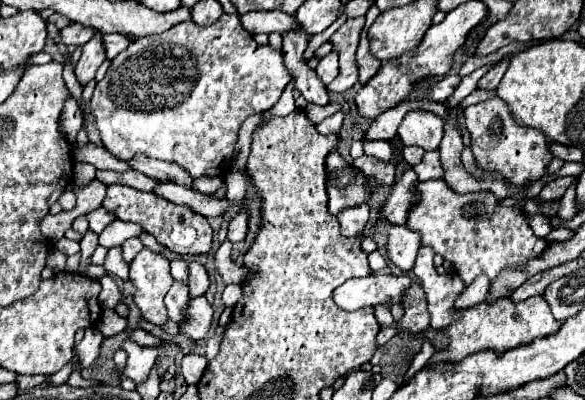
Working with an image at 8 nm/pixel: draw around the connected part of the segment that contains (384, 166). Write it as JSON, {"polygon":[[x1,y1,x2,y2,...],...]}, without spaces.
{"polygon":[[394,136,390,140,390,146,394,150,390,162,382,162,378,158,372,156,362,156,354,160,354,166,374,184,374,186,392,186,394,184,394,176,396,176,396,166,398,166,398,156,402,152,402,140,398,136]]}

